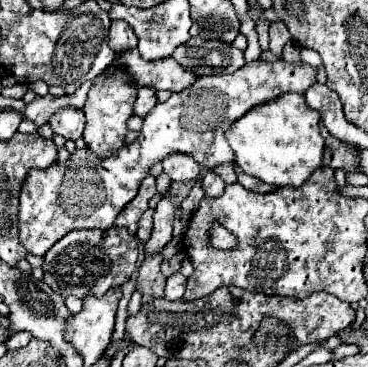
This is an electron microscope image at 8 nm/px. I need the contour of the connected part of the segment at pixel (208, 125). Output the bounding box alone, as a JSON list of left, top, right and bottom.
[19,59,317,257]

